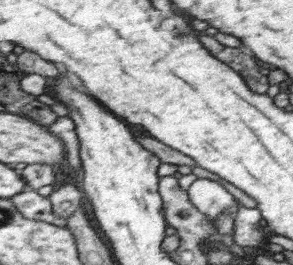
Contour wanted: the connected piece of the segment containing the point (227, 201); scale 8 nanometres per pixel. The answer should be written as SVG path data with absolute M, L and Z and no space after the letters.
M198 178L192 185L187 189L189 200L198 208L198 211L204 212L204 215L209 217L211 224L215 227L214 221L218 215L224 211L231 213L234 218L238 211L238 202L234 199L234 196L230 194L219 182L206 179Z

